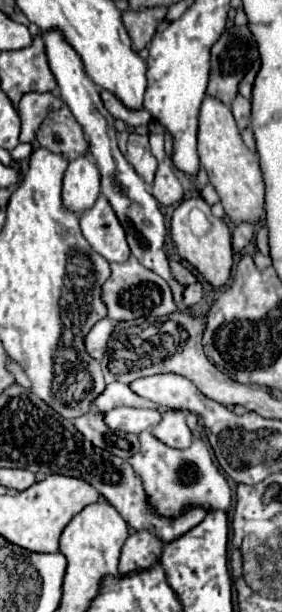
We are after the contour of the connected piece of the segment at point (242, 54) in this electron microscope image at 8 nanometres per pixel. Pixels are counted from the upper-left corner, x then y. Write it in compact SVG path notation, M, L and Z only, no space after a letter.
M247 25L227 27L221 33L221 37L215 41L215 45L211 47L211 73L209 73L207 93L221 99L225 105L231 105L231 101L235 99L235 95L239 91L241 79L249 71L251 63L257 61L257 59L259 59L259 51L257 51L257 43L255 43L249 27Z

